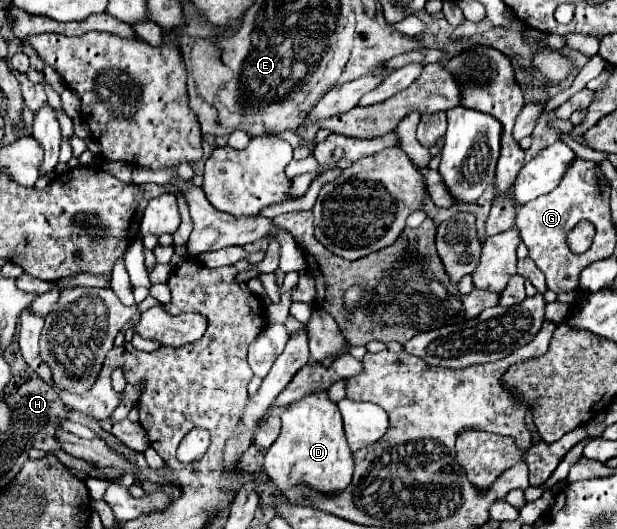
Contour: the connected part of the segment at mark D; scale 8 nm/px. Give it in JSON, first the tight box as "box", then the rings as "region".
{"box":[266,391,352,493],"region":[[[316,391],[290,403],[282,413],[282,431],[266,453],[266,473],[280,489],[290,489],[306,483],[322,493],[334,493],[352,481],[352,453],[346,443],[342,415],[336,403],[330,401],[328,391]]]}

